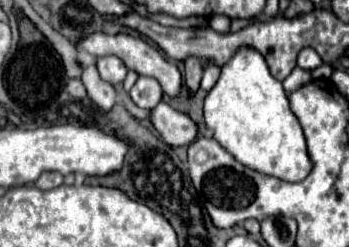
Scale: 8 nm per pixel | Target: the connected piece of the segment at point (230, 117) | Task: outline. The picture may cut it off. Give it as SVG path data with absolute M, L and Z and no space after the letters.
M241 46L221 68L217 84L205 98L205 124L237 162L263 176L301 182L311 172L305 136L289 108L285 90L271 76L265 58L251 46Z

